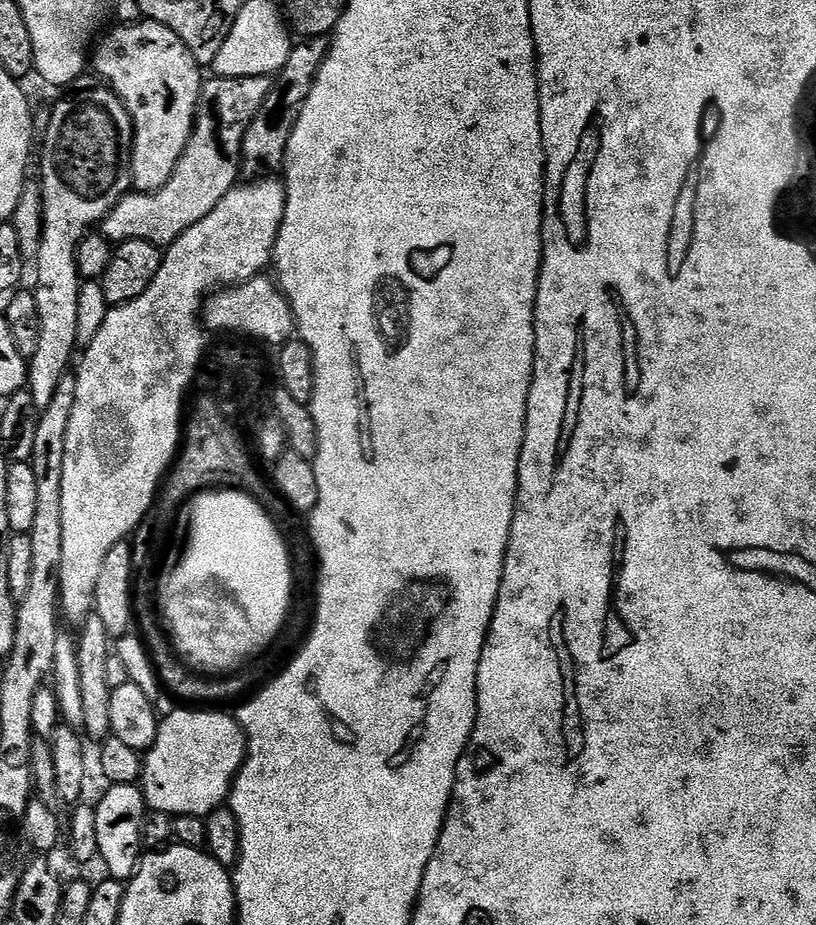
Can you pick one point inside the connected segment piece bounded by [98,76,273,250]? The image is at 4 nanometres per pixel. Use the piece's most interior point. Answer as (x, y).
(209, 167)

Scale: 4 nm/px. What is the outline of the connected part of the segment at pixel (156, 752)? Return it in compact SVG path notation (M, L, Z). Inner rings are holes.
M180 706L173 710L168 716L159 721L156 729L156 737L151 748L147 749L144 756L144 772L140 775L139 787L144 789L144 803L151 811L161 812L173 818L180 816L196 816L207 818L215 808L221 807L232 795L232 784L236 780L236 775L244 764L244 757L248 755L248 740L244 736L244 728L235 715L227 716L224 712L191 712L191 707Z

